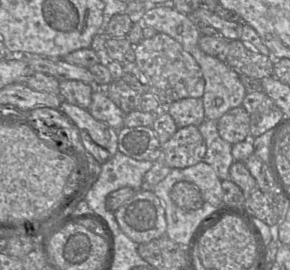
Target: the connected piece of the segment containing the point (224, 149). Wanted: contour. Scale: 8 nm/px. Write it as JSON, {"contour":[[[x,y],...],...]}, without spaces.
{"contour":[[[205,119],[197,128],[206,144],[203,162],[213,168],[221,181],[229,180],[229,169],[234,162],[232,145],[220,137],[216,121]]]}

